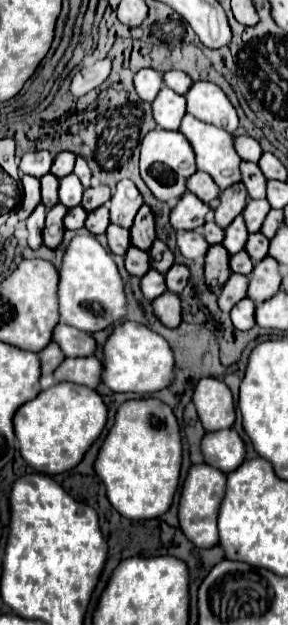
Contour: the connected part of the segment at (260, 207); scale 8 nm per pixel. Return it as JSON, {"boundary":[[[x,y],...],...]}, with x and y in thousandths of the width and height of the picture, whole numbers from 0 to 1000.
{"boundary":[[[861,320],[840,346],[847,346],[868,371],[903,371],[903,362],[910,362],[931,336],[938,336],[931,320]]]}

